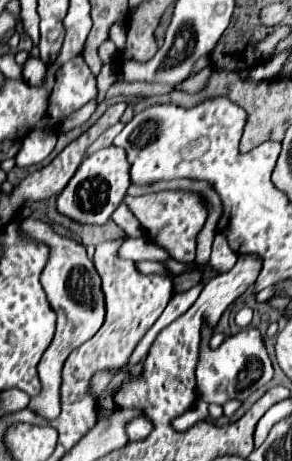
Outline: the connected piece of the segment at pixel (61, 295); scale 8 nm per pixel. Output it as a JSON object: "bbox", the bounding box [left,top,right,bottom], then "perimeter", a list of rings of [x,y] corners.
{"bbox":[20,217,104,419],"perimeter":[[[28,217],[20,223],[20,227],[32,239],[36,237],[38,241],[47,245],[50,249],[50,259],[48,259],[48,265],[41,273],[40,282],[46,293],[48,303],[56,311],[58,323],[60,323],[50,347],[44,351],[42,361],[38,365],[38,375],[40,375],[42,389],[40,389],[38,397],[34,397],[30,401],[28,409],[36,411],[44,419],[56,419],[60,415],[60,393],[58,393],[58,389],[60,389],[62,365],[64,365],[66,357],[76,347],[80,347],[82,343],[92,339],[96,335],[96,331],[102,327],[102,323],[104,323],[104,293],[102,293],[100,277],[94,269],[94,263],[88,259],[86,247],[82,243],[58,235],[53,231],[51,225],[40,221],[40,219]]]}

